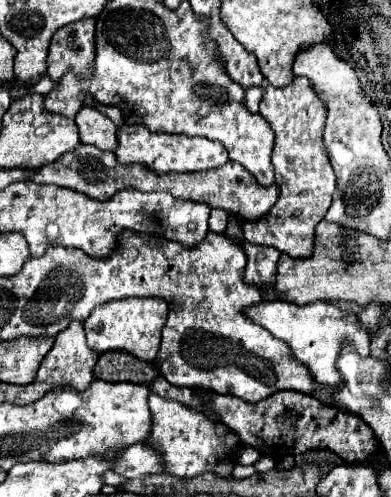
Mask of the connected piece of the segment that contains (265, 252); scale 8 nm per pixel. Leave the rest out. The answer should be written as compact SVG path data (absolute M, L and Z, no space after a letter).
M243 242L243 250L247 256L245 280L259 288L271 286L275 282L277 260L279 260L281 252L271 246L255 246L249 242Z

